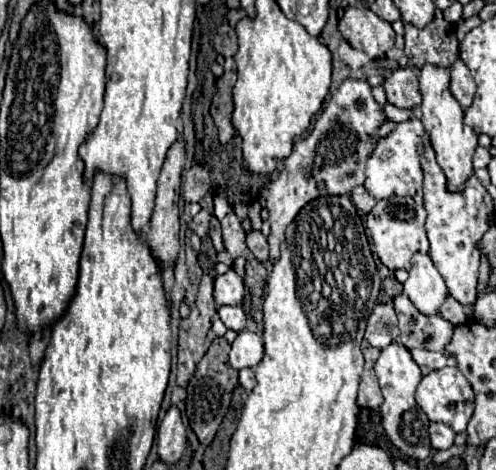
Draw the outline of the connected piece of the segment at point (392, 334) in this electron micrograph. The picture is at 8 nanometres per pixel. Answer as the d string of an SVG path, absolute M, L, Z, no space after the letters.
M377 304L367 320L367 330L365 330L365 338L371 346L375 348L385 348L389 346L389 342L397 340L399 336L399 328L397 328L397 314L393 310L393 304Z

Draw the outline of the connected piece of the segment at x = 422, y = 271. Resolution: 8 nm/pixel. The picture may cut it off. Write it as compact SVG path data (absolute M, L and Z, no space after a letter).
M415 254L403 292L421 314L437 314L449 290L429 254Z

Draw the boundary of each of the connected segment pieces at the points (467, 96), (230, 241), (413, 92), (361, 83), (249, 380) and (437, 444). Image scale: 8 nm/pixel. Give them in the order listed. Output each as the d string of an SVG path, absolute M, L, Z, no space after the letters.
M457 58L451 68L451 92L463 108L469 108L477 96L477 84L473 82L473 76L461 58Z
M229 212L223 220L221 220L221 228L223 228L223 242L225 242L225 250L237 258L247 250L247 232L241 226L241 220L235 216L235 212Z
M397 68L385 82L383 88L387 92L387 102L397 108L417 108L421 104L421 92L417 74L411 68Z
M343 80L339 90L325 102L323 110L319 110L309 136L293 144L293 152L285 158L285 168L261 190L259 202L269 210L271 224L271 234L267 238L271 250L269 262L279 258L279 244L285 238L285 228L307 202L319 196L343 196L355 186L363 186L365 162L379 142L377 130L385 120L383 106L375 102L367 80Z
M243 368L243 370L239 372L239 382L241 382L241 386L243 386L247 392L251 392L253 386L255 386L255 372L253 372L251 368Z
M431 424L429 426L429 438L431 438L431 446L435 450L447 450L453 446L455 432L447 424Z

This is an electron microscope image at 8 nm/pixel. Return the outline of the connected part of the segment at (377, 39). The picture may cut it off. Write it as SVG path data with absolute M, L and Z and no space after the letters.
M345 8L345 14L339 20L339 32L353 48L359 48L373 58L383 58L395 44L391 24L381 20L369 8Z

